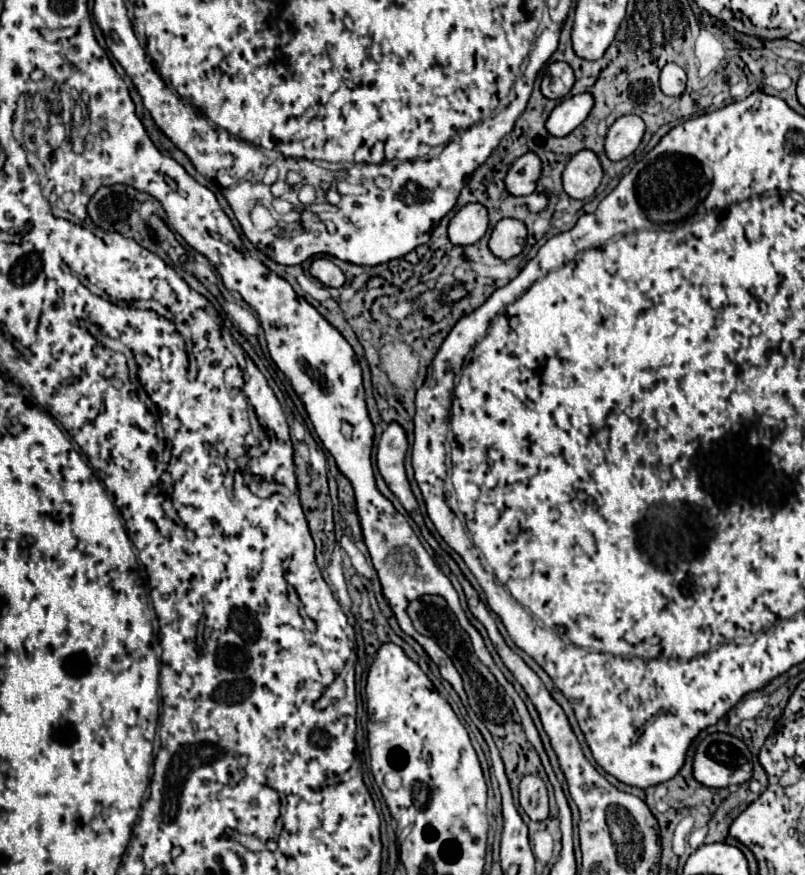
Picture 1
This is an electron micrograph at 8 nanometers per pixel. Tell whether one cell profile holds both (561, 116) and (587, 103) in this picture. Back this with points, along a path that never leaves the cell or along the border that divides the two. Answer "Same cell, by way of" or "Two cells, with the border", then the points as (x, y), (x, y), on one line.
Same cell, by way of (572, 108)

